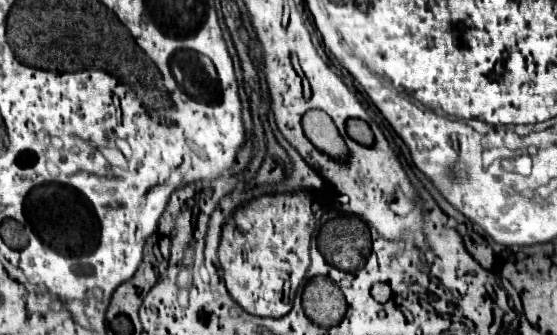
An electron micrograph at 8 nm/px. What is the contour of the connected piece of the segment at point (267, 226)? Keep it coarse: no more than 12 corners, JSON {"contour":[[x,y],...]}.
{"contour":[[302,192],[226,220],[218,258],[240,308],[292,310],[310,266]]}

